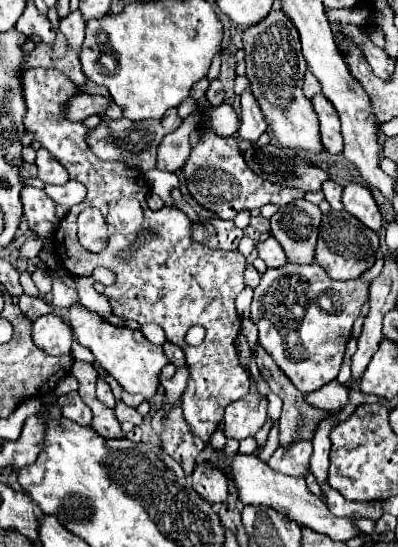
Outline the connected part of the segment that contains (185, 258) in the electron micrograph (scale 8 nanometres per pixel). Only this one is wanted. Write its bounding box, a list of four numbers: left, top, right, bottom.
[21,69,249,443]

